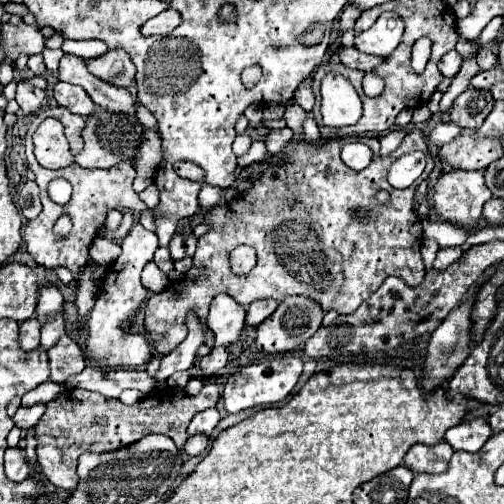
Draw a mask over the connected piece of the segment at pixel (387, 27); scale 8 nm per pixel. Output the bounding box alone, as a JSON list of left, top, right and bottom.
[355,11,404,56]

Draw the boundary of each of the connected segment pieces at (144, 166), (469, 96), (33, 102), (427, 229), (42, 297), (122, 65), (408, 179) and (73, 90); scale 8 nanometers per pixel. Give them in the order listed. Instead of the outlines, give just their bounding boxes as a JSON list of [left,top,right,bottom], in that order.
[[135,130,161,192],[451,88,493,128],[15,80,45,114],[423,220,467,248],[35,288,63,324],[87,50,135,88],[387,150,427,189],[53,82,97,116]]

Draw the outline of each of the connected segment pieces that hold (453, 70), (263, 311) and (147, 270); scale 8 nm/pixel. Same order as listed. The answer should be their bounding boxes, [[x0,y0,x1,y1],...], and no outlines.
[[439,50,463,78],[247,300,277,326],[141,261,169,292]]

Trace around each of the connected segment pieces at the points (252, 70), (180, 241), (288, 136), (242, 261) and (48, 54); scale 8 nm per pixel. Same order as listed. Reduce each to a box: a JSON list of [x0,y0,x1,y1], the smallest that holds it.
[[241,66,261,86],[169,234,185,260],[265,128,293,156],[229,246,255,274],[43,48,63,72]]

